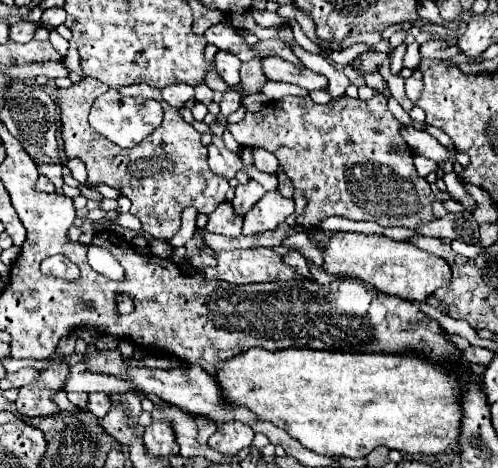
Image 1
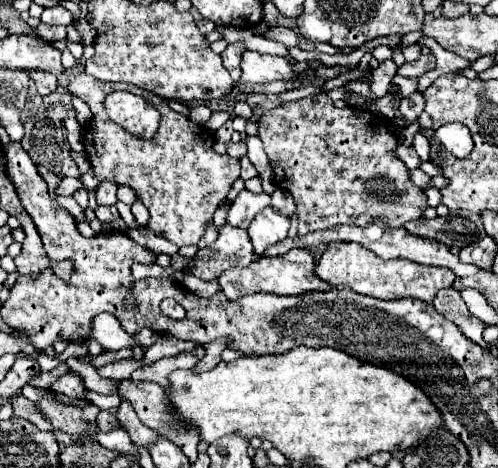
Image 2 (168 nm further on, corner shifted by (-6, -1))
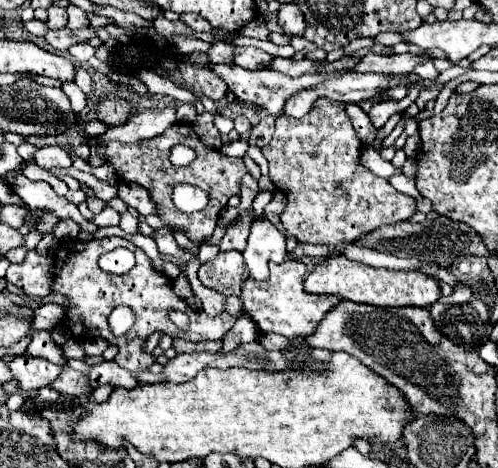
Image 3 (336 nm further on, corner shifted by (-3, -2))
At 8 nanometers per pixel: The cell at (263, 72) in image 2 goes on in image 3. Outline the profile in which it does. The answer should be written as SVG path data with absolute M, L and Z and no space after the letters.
M235 46L235 64L245 70L269 70L269 62L273 60L271 54L259 50L259 48L245 48Z

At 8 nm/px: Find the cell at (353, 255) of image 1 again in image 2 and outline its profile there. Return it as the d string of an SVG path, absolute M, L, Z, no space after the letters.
M332 243L326 247L322 253L320 261L316 263L314 273L330 283L330 285L348 285L352 291L376 297L376 299L420 299L426 303L432 303L434 295L444 289L452 287L454 283L454 273L450 269L440 269L440 267L426 267L426 265L416 265L412 261L404 259L392 259L392 261L380 261L372 251L364 249L362 245L344 245L344 243Z

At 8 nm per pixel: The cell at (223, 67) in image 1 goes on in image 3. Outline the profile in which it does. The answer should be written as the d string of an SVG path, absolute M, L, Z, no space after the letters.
M217 42L207 52L207 56L209 56L209 60L213 64L233 64L233 44L229 44L229 42Z

